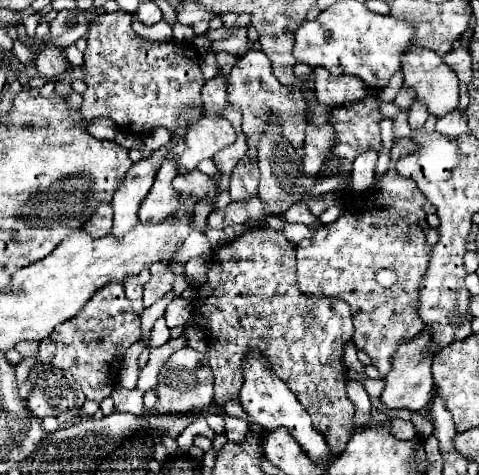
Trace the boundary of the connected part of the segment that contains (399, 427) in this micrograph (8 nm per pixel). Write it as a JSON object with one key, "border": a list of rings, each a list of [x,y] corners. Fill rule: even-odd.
{"border":[[[392,419],[390,421],[390,433],[396,437],[396,439],[412,439],[416,437],[416,429],[410,421],[402,421],[402,419]]]}

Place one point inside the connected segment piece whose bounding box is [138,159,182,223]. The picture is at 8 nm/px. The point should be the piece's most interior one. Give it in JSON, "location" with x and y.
{"location":[161,202]}

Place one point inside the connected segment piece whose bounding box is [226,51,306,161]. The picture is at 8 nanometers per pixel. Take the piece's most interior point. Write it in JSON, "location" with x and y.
{"location":[251,87]}

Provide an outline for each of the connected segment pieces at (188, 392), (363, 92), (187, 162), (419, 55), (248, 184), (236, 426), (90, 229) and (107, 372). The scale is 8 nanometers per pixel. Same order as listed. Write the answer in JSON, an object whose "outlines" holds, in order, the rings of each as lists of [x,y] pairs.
{"outlines":[[[[184,347],[180,351],[176,351],[174,355],[170,355],[170,359],[164,363],[164,367],[158,373],[158,385],[156,385],[156,405],[154,411],[156,413],[186,413],[192,409],[200,409],[212,403],[214,399],[214,375],[212,369],[208,365],[208,359],[190,349]]],[[[316,67],[316,85],[314,93],[318,103],[328,107],[348,107],[356,101],[362,101],[368,95],[368,87],[362,79],[352,75],[330,75],[324,67]]],[[[200,117],[184,137],[186,151],[178,157],[178,165],[184,173],[192,171],[202,159],[212,159],[220,149],[236,141],[234,127],[224,117]]],[[[410,45],[410,49],[406,49],[402,55],[402,73],[404,87],[416,93],[416,101],[424,103],[428,113],[442,117],[458,107],[458,77],[436,53],[418,45]]],[[[236,163],[230,179],[230,199],[248,201],[258,193],[258,165],[256,163]]],[[[226,417],[226,437],[234,443],[240,443],[248,433],[248,421],[238,417]]],[[[100,205],[94,211],[94,215],[88,219],[88,225],[84,229],[94,239],[108,235],[112,229],[112,205]]],[[[118,281],[104,285],[92,295],[88,305],[76,313],[70,321],[60,323],[48,339],[40,343],[40,359],[48,365],[68,371],[82,387],[86,399],[100,403],[110,397],[118,383],[118,373],[126,349],[140,337],[140,317],[132,311],[130,301],[124,295],[124,287]]]]}

